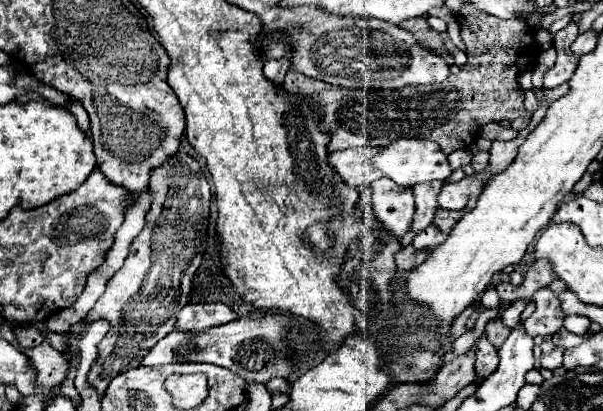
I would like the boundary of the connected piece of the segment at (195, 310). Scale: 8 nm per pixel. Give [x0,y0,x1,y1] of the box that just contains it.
[177,303,237,331]

